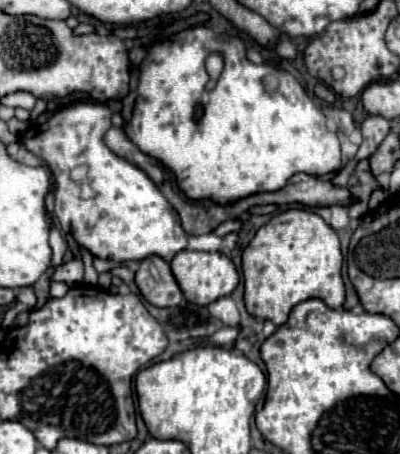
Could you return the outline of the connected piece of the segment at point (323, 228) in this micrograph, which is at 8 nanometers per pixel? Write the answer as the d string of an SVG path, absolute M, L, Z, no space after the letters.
M288 209L274 215L258 229L242 253L244 301L254 317L284 325L290 311L306 299L322 299L330 309L340 309L346 299L342 281L342 251L338 233L314 211Z

